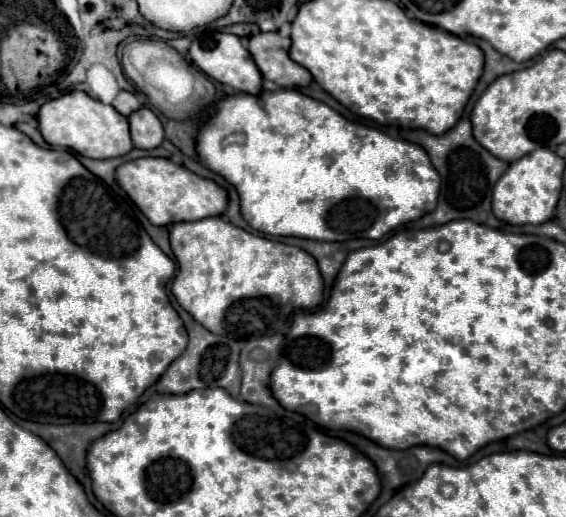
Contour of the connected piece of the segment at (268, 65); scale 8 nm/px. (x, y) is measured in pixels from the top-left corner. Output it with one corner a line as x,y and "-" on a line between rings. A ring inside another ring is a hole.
256,33
248,39
248,51
252,55
252,59
256,61
260,73
264,79
274,81
278,87
306,87
312,81
312,75
306,67
294,63
288,57
288,49
290,49
290,37
282,37
280,33

